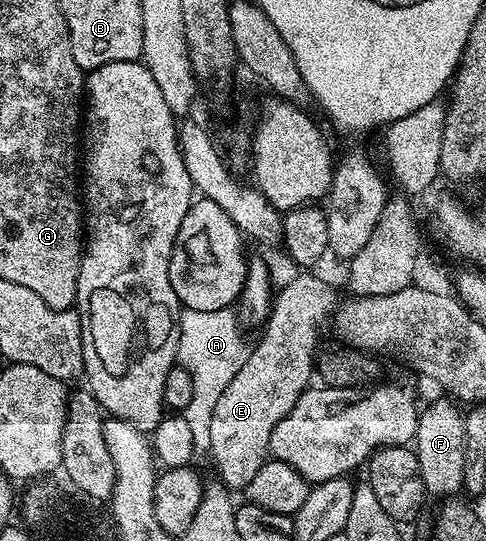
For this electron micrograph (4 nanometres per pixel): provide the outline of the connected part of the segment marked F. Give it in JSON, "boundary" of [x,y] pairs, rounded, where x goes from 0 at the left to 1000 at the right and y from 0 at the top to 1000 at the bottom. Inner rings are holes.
{"boundary":[[[926,736],[899,738],[868,754],[854,799],[850,828],[866,865],[866,885],[881,917],[909,922],[947,913],[955,889],[957,786],[955,762]],[[928,739],[928,741],[924,741]]]}

